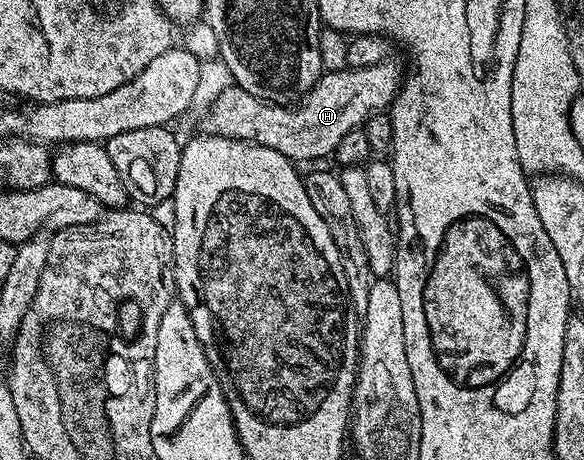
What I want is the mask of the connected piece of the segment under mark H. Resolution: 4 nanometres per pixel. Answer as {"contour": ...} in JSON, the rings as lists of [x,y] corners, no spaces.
{"contour":[[[384,60],[371,67],[326,71],[298,105],[279,106],[266,102],[253,96],[253,92],[245,92],[245,88],[232,84],[206,107],[202,129],[216,138],[232,138],[273,148],[273,152],[281,152],[281,156],[296,164],[315,162],[318,158],[330,159],[344,136],[360,129],[368,118],[382,115],[399,95],[405,74],[391,61]]]}

